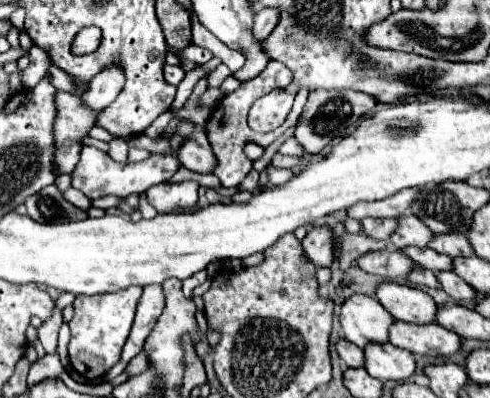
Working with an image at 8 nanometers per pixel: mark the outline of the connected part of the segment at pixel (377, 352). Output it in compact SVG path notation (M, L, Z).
M368 343L364 349L364 369L380 381L406 381L414 375L416 361L410 351L390 343Z

